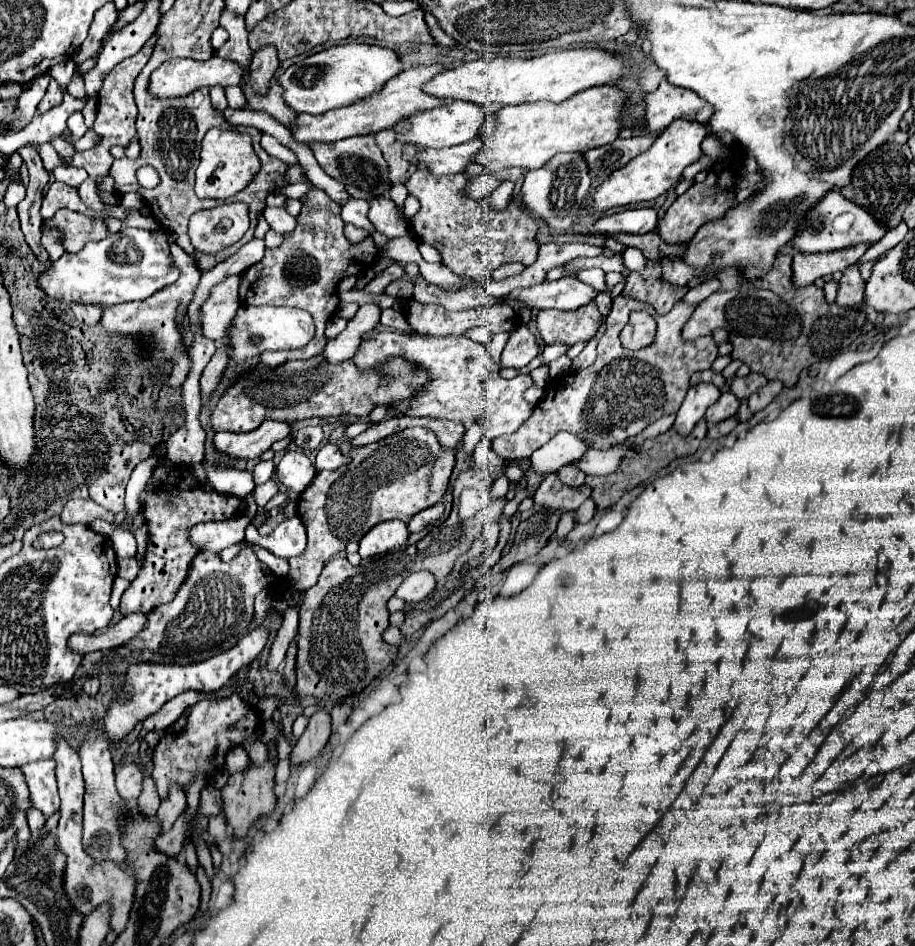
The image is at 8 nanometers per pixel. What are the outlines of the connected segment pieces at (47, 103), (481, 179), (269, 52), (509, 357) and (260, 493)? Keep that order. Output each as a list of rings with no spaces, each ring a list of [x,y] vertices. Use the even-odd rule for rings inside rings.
[[[51,79],[51,83],[49,83],[49,87],[47,87],[45,97],[43,97],[43,99],[41,99],[41,103],[37,105],[37,111],[39,111],[39,113],[47,113],[49,109],[53,109],[53,107],[61,105],[63,95],[65,95],[65,91],[59,87],[59,83],[57,83],[55,79]]]
[[[473,175],[473,177],[469,177],[469,183],[465,185],[465,197],[473,199],[473,201],[481,201],[497,185],[499,185],[499,179],[495,179],[493,175]]]
[[[265,45],[257,53],[253,53],[251,79],[253,79],[255,89],[265,91],[269,87],[269,79],[273,77],[277,69],[279,69],[279,59],[277,59],[277,51],[273,49],[273,45]]]
[[[517,327],[501,353],[501,367],[525,367],[537,353],[539,347],[533,333],[527,327]]]
[[[267,481],[267,483],[263,483],[263,485],[259,485],[257,489],[255,489],[255,497],[257,497],[257,505],[259,507],[263,507],[269,499],[273,499],[275,497],[275,481]]]

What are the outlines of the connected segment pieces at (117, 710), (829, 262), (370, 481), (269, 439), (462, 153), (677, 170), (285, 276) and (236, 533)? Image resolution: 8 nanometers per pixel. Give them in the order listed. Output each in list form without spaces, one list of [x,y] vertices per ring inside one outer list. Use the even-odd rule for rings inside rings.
[[[255,627],[243,639],[239,639],[239,643],[233,649],[223,651],[221,655],[211,657],[203,663],[193,663],[193,665],[131,663],[129,673],[125,675],[123,689],[121,689],[121,693],[117,693],[117,701],[111,703],[107,717],[105,717],[105,729],[107,729],[109,739],[115,743],[121,741],[137,723],[141,723],[145,717],[159,711],[169,699],[173,699],[175,695],[179,695],[187,689],[197,689],[197,691],[205,691],[205,693],[219,691],[229,681],[229,677],[233,677],[241,667],[247,667],[247,665],[251,665],[251,661],[255,661],[255,657],[265,647],[265,641],[267,641],[267,629]]]
[[[855,245],[843,251],[833,253],[795,253],[793,257],[793,285],[807,287],[815,279],[833,275],[835,271],[843,271],[853,265],[863,253],[867,245]]]
[[[337,427],[329,439],[339,443],[343,455],[351,461],[335,471],[319,471],[299,497],[297,511],[307,529],[307,547],[301,555],[289,559],[293,591],[305,591],[317,583],[325,563],[345,551],[349,541],[361,541],[375,525],[391,519],[407,523],[415,513],[439,503],[455,465],[455,451],[443,449],[437,437],[423,427],[405,429],[359,449],[351,449],[351,443],[343,439],[343,427]]]
[[[265,421],[251,433],[215,433],[213,447],[231,459],[259,459],[275,441],[285,439],[291,433],[291,425],[281,421]]]
[[[473,139],[463,145],[447,147],[447,149],[425,149],[419,155],[419,165],[427,167],[435,175],[451,175],[451,173],[463,173],[469,163],[473,163],[473,157],[485,147],[483,141]]]
[[[677,119],[673,125],[669,125],[655,143],[635,157],[631,163],[621,167],[619,171],[611,173],[597,189],[591,193],[591,207],[593,211],[607,211],[617,205],[629,205],[629,203],[641,203],[641,201],[653,201],[659,195],[667,193],[673,185],[677,185],[681,171],[687,165],[693,165],[703,157],[701,141],[707,137],[707,125],[697,121],[685,121]]]
[[[299,163],[289,165],[285,171],[285,181],[289,185],[293,183],[309,183],[311,189],[303,197],[303,209],[297,215],[297,227],[289,233],[283,233],[283,245],[275,249],[265,249],[265,257],[257,263],[245,269],[245,273],[240,275],[239,298],[251,305],[281,305],[281,307],[297,307],[313,315],[315,329],[317,333],[313,341],[305,349],[289,350],[285,352],[264,352],[259,357],[259,365],[265,369],[275,369],[277,365],[283,365],[285,361],[291,359],[309,359],[319,353],[323,353],[323,347],[327,343],[323,331],[339,307],[339,295],[337,295],[337,283],[353,275],[353,267],[359,265],[361,261],[361,271],[373,265],[379,257],[379,247],[375,245],[373,237],[367,237],[365,241],[351,243],[343,235],[343,221],[341,221],[341,207],[323,191],[315,189],[315,185],[307,179],[303,167]],[[297,235],[297,237],[289,237]],[[249,290],[249,293],[247,293]]]
[[[231,517],[229,521],[205,521],[201,525],[193,525],[191,541],[199,551],[219,553],[231,545],[237,545],[245,539],[245,527],[249,525],[249,517]]]

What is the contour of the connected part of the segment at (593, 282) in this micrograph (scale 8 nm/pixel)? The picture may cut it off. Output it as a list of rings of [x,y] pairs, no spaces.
[[[585,269],[585,271],[579,271],[577,277],[583,281],[583,283],[589,283],[593,289],[597,289],[599,293],[605,293],[607,291],[607,285],[605,285],[605,271],[601,269]]]

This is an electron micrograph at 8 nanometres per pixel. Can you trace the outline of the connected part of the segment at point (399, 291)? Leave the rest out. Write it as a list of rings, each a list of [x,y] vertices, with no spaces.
[[[397,279],[385,289],[385,293],[393,295],[397,299],[411,299],[413,297],[413,283],[409,279]]]

